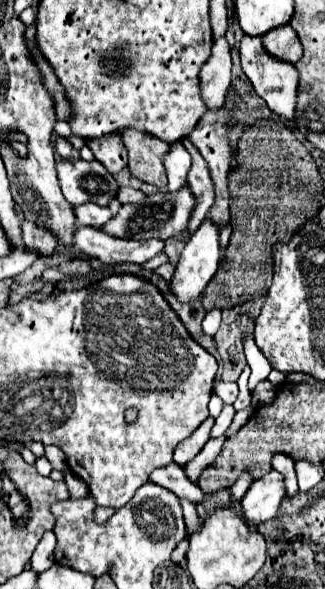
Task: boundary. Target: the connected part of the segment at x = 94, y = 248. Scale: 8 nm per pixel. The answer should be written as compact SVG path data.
M82 228L74 234L74 250L84 252L92 258L98 258L102 264L118 262L136 262L142 264L164 250L160 240L120 240L112 238L96 228Z

